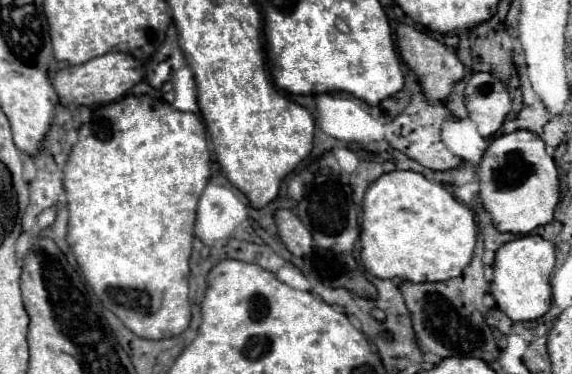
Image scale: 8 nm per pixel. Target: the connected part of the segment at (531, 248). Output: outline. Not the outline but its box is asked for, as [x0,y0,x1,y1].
[491,233,555,321]

